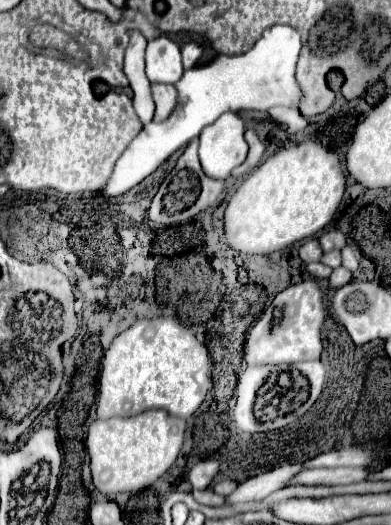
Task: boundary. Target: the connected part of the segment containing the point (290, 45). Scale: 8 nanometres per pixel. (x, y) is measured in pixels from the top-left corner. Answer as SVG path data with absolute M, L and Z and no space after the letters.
M290 25L268 27L256 45L242 55L218 55L212 63L192 67L184 71L184 77L176 83L178 105L174 113L160 125L144 125L132 139L122 157L118 159L112 177L100 191L104 197L122 195L152 171L156 171L172 153L186 147L188 141L208 125L214 123L226 111L268 111L276 105L300 111L302 91L296 83L296 63L300 55L300 33Z

